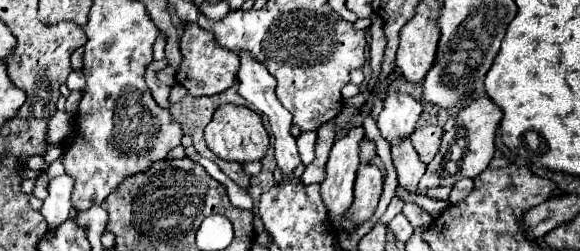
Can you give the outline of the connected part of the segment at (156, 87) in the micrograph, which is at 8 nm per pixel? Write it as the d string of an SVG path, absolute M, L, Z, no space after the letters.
M152 62L152 64L148 66L148 70L146 70L146 84L148 84L154 100L156 100L158 104L162 104L162 108L170 108L170 100L168 100L168 96L170 96L170 86L162 84L162 82L156 78L156 72L162 70L162 66L156 66L156 64L160 64L160 62Z

